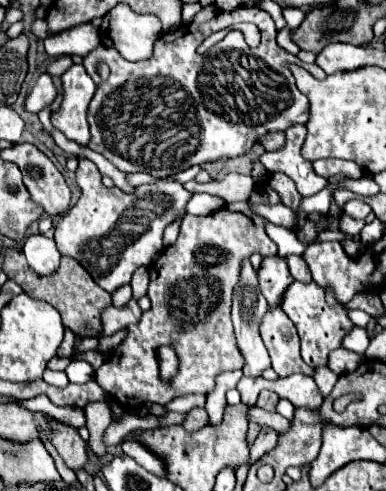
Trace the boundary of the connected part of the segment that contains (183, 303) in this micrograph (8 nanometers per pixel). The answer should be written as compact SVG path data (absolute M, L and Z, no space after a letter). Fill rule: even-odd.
M266 183L262 187L254 187L250 199L238 203L236 207L220 209L212 215L196 217L186 215L180 225L180 235L174 245L170 245L162 257L160 257L160 269L152 273L148 297L152 301L152 309L142 313L142 319L138 325L128 327L126 339L108 355L104 365L96 369L94 379L96 383L110 395L112 401L120 403L126 411L138 409L144 403L170 403L176 397L192 395L192 393L208 393L214 391L216 375L224 371L242 369L244 359L240 351L236 349L230 309L232 309L232 295L234 287L240 281L240 267L242 261L248 259L252 253L260 253L262 257L272 257L278 253L276 243L266 233L266 219L252 213L250 205L278 205L280 195ZM170 345L174 347L178 355L178 371L170 381L164 381L160 377L160 363L158 363L158 347Z

